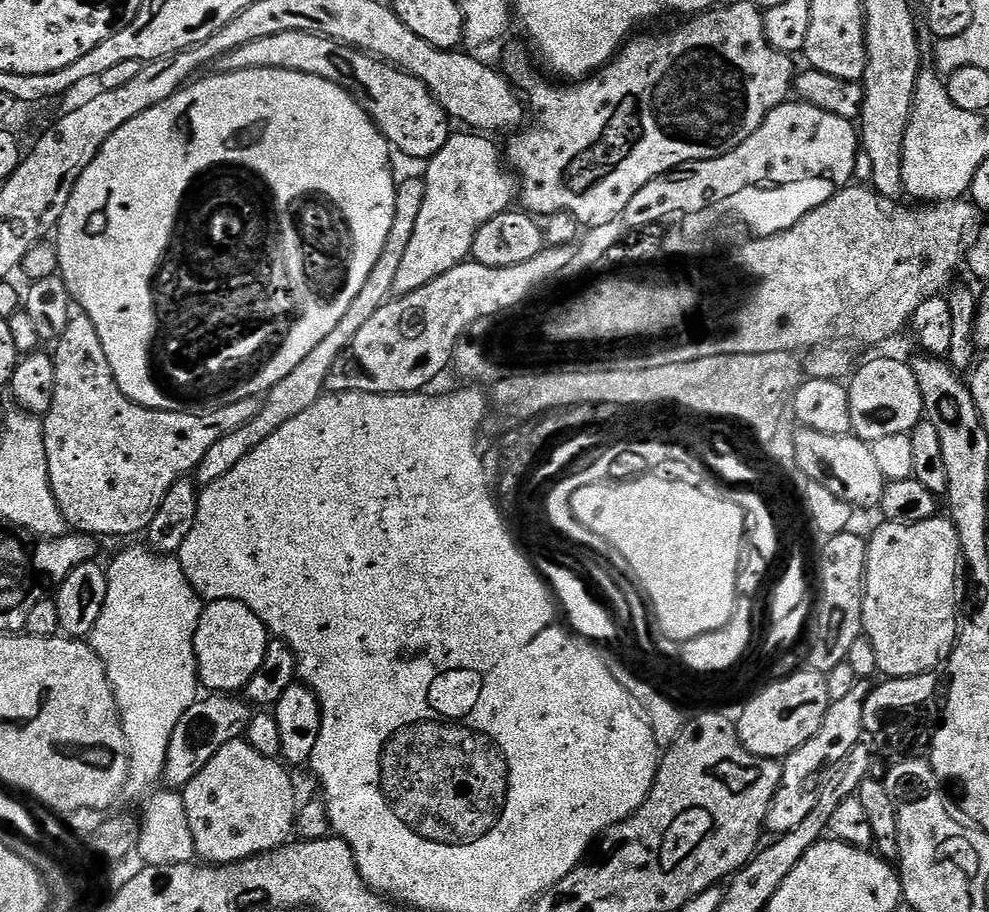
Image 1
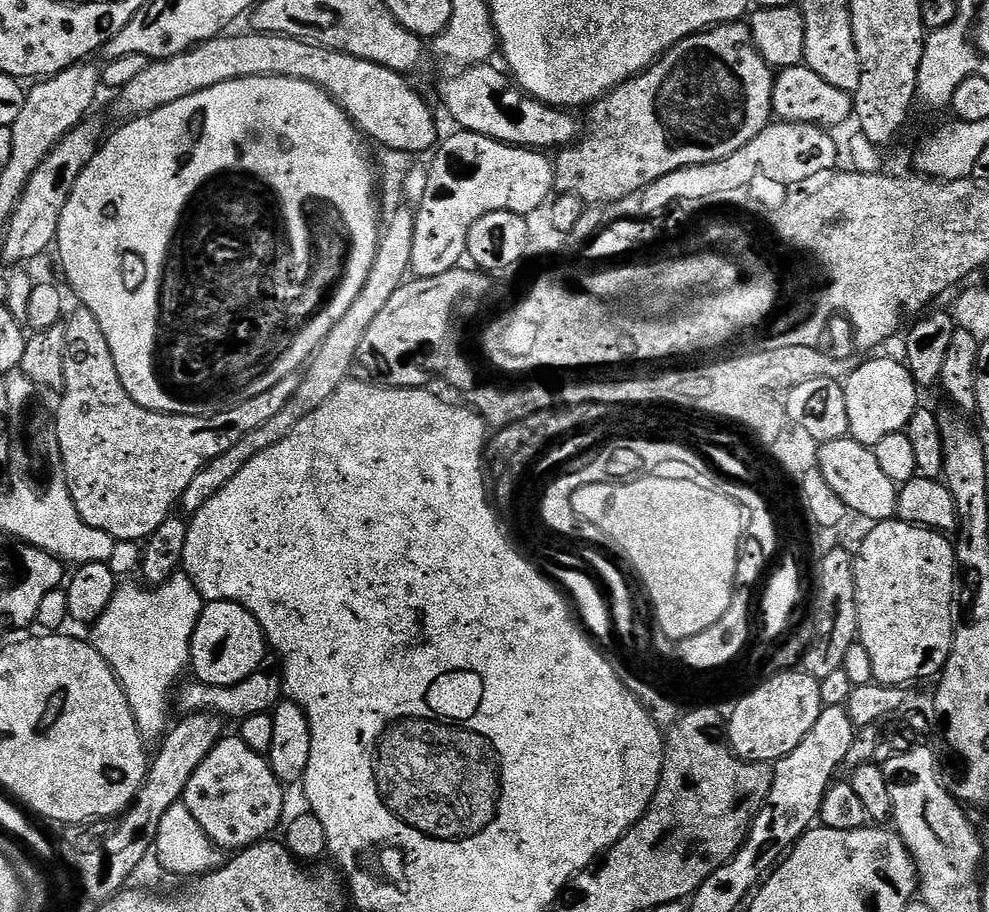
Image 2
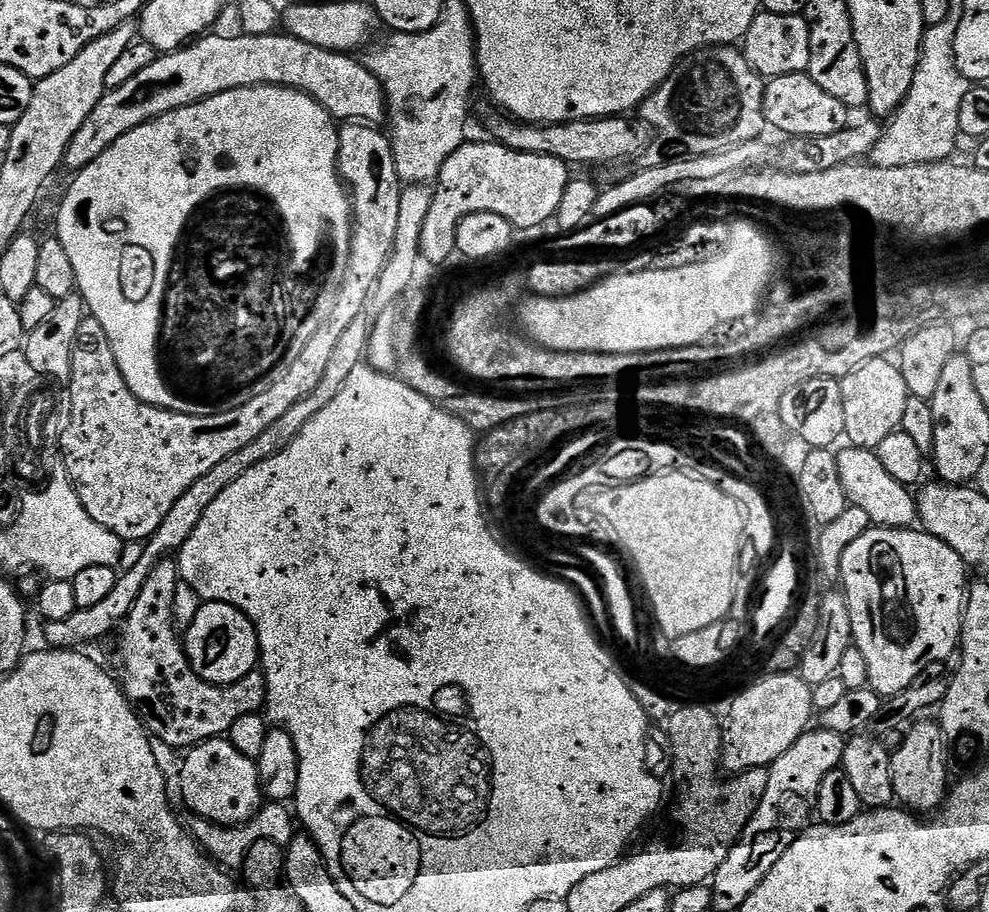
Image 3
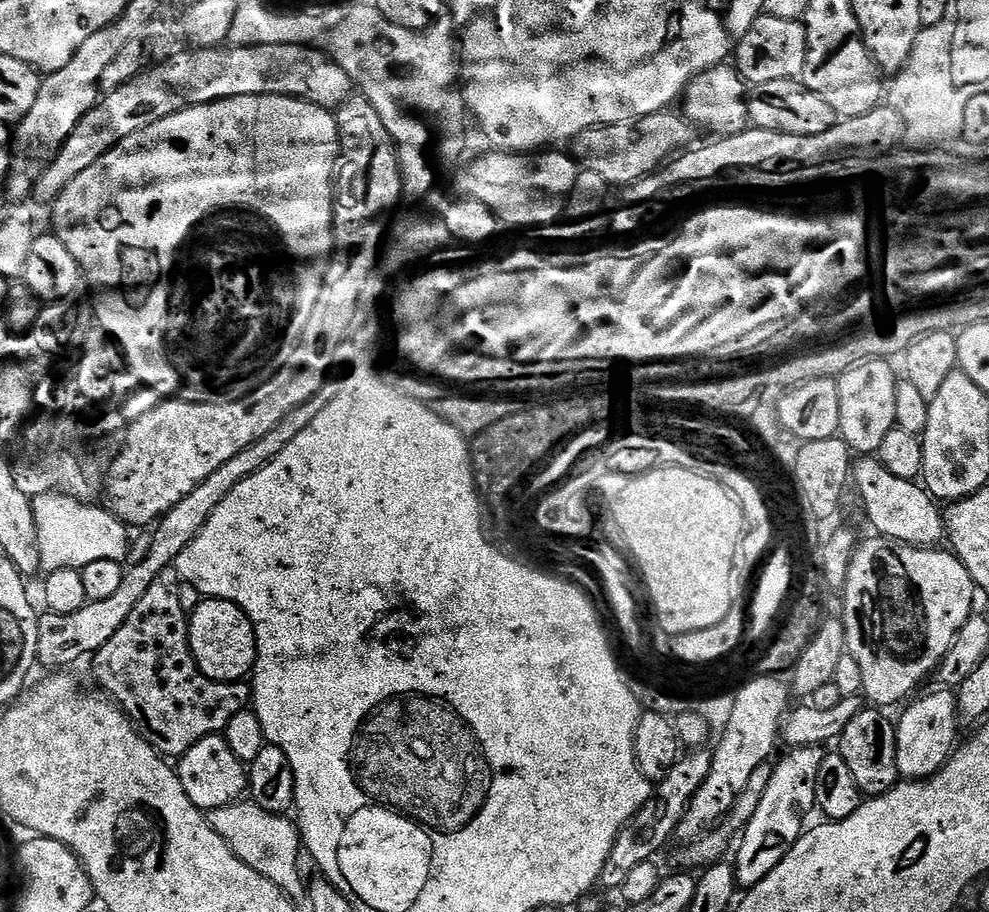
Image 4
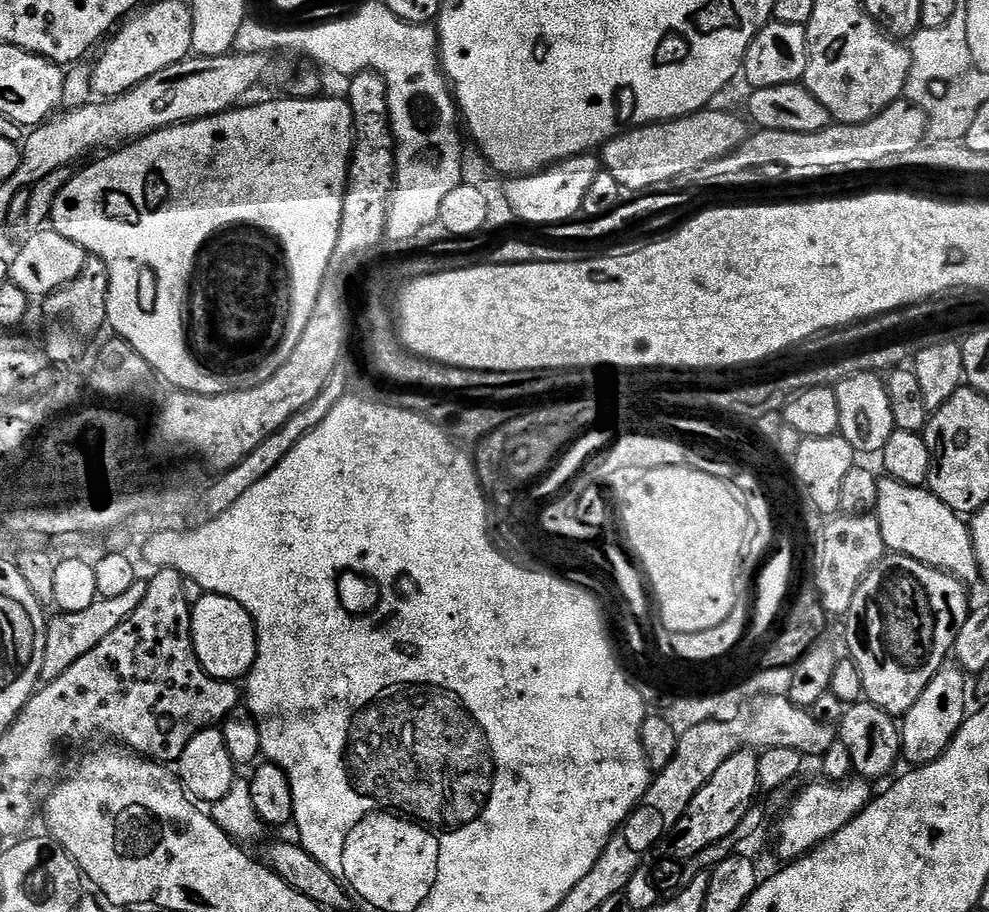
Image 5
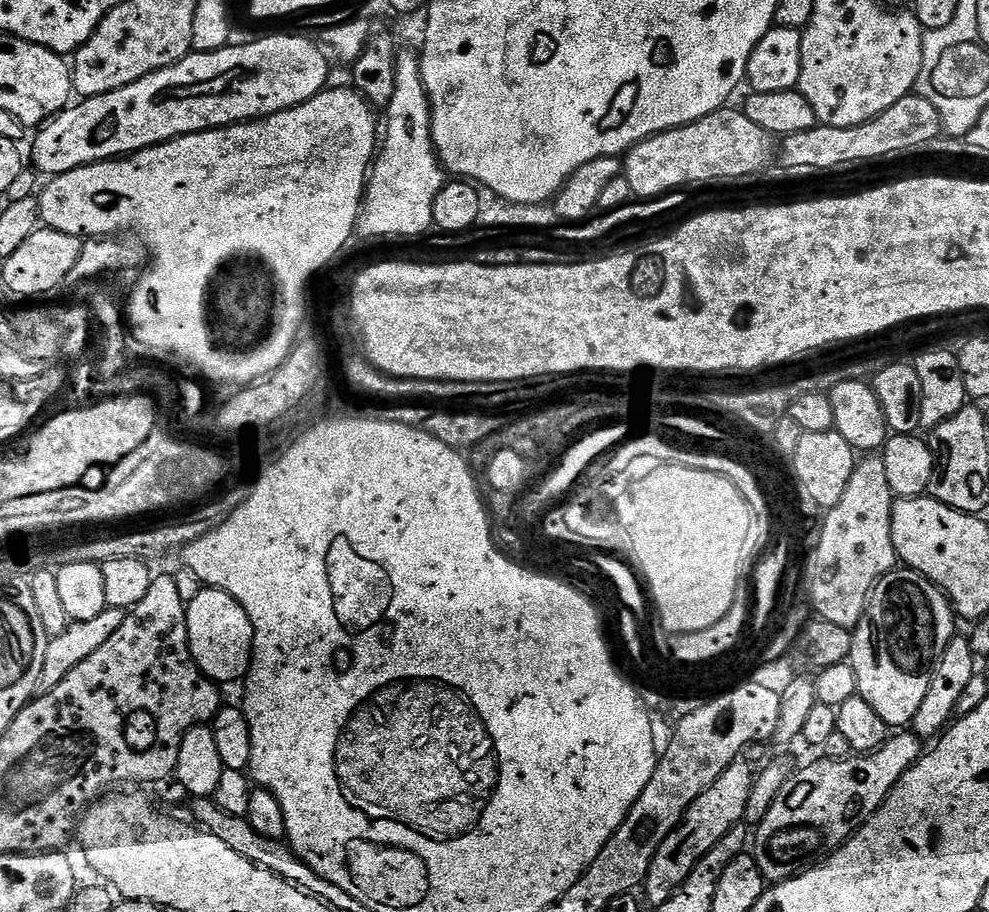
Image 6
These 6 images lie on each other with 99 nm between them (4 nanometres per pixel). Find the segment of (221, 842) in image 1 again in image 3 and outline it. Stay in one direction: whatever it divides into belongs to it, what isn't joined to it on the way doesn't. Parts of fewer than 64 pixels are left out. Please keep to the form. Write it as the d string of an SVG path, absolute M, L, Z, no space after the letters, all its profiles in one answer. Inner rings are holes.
M227 738L204 740L187 749L185 756L188 757L180 768L180 792L188 803L189 813L225 826L244 824L255 818L266 800L255 760L238 754Z

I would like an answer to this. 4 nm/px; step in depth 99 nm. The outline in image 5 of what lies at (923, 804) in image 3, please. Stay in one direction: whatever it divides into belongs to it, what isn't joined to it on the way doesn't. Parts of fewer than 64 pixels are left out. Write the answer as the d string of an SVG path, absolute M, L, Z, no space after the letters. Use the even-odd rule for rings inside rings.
M956 662L945 663L938 674L930 678L930 686L918 694L918 702L904 713L900 724L900 747L903 759L909 760L909 765L933 764L950 746L969 715L968 692L970 696L969 677Z

